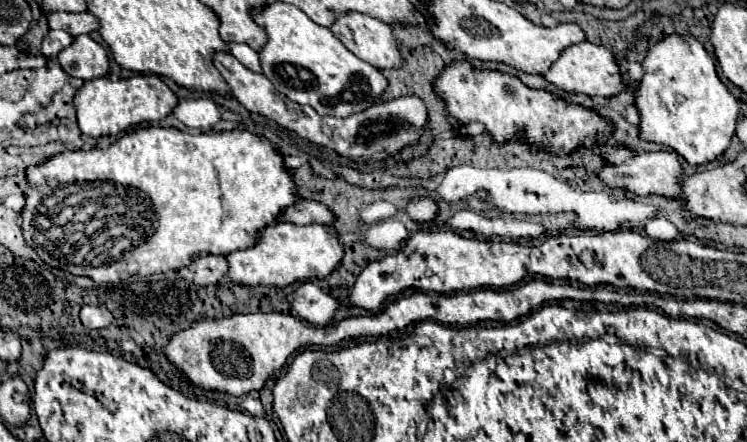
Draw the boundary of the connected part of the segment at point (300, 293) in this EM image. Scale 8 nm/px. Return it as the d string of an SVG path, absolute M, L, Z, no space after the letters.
M305 282L297 288L297 300L293 302L293 310L315 326L325 326L331 322L339 302L333 300L329 294L325 294L321 288L317 288L313 282Z

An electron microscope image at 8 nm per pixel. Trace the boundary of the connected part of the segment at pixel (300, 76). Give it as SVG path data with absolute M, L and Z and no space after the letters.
M275 2L255 10L253 18L269 34L267 46L259 52L263 74L289 100L309 104L323 116L347 118L373 106L385 92L389 82L381 70L359 60L329 28L315 24L297 6Z

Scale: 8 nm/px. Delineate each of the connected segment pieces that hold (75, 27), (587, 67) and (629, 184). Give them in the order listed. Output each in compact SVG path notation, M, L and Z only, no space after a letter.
M51 12L47 14L47 22L51 30L65 30L71 36L91 34L99 30L99 18L91 12Z
M579 42L567 46L561 56L551 64L551 68L543 74L547 82L557 86L563 92L569 94L587 94L587 96L615 96L619 90L623 90L621 72L615 64L613 52L609 52L603 46L595 46L591 42Z
M643 152L635 154L633 158L621 162L621 164L605 164L597 174L609 188L627 188L629 192L637 196L647 194L661 194L665 198L677 198L681 194L681 166L677 162L675 152Z

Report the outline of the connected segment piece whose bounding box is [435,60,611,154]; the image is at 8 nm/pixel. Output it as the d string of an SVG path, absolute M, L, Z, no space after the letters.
M457 60L447 66L447 70L443 70L443 74L435 80L435 90L439 90L439 96L445 100L447 110L455 118L459 118L463 124L483 122L487 126L487 132L493 138L499 138L499 142L503 142L503 138L511 138L515 130L523 130L523 134L527 134L527 138L535 138L535 142L551 142L551 146L555 146L555 154L567 154L567 150L575 150L579 146L605 142L611 134L611 126L597 112L577 104L567 104L565 100L553 98L545 90L527 88L517 76L497 70L475 70L467 60Z

